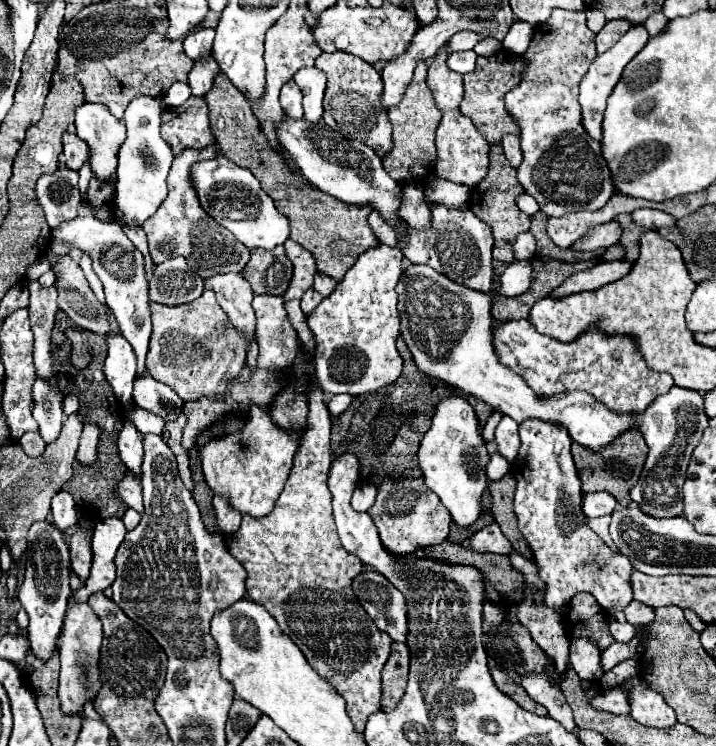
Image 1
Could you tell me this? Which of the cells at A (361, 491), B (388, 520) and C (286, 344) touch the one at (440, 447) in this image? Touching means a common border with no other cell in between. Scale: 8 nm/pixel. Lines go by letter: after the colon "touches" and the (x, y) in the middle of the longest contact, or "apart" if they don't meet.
A: apart
B: touches (438, 497)
C: apart

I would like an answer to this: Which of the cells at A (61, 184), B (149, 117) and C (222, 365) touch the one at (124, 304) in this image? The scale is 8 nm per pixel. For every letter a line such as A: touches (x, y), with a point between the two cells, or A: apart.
A: touches (65, 221)
B: touches (118, 221)
C: touches (149, 337)

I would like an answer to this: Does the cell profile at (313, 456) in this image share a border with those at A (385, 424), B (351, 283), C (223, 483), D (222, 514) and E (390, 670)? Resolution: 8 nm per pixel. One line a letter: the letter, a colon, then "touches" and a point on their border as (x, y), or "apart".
A: touches (330, 439)
B: touches (322, 390)
C: touches (281, 489)
D: touches (237, 527)
E: touches (380, 676)

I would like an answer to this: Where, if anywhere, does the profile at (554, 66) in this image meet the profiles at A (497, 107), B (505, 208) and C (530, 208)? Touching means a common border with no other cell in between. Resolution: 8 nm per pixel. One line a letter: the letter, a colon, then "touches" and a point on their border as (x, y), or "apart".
A: touches (510, 90)
B: touches (517, 180)
C: touches (533, 198)

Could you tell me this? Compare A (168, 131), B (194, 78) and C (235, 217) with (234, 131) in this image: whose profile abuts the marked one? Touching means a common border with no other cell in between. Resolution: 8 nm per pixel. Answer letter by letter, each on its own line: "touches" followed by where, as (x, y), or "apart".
A: touches (209, 120)
B: touches (212, 84)
C: touches (261, 187)

